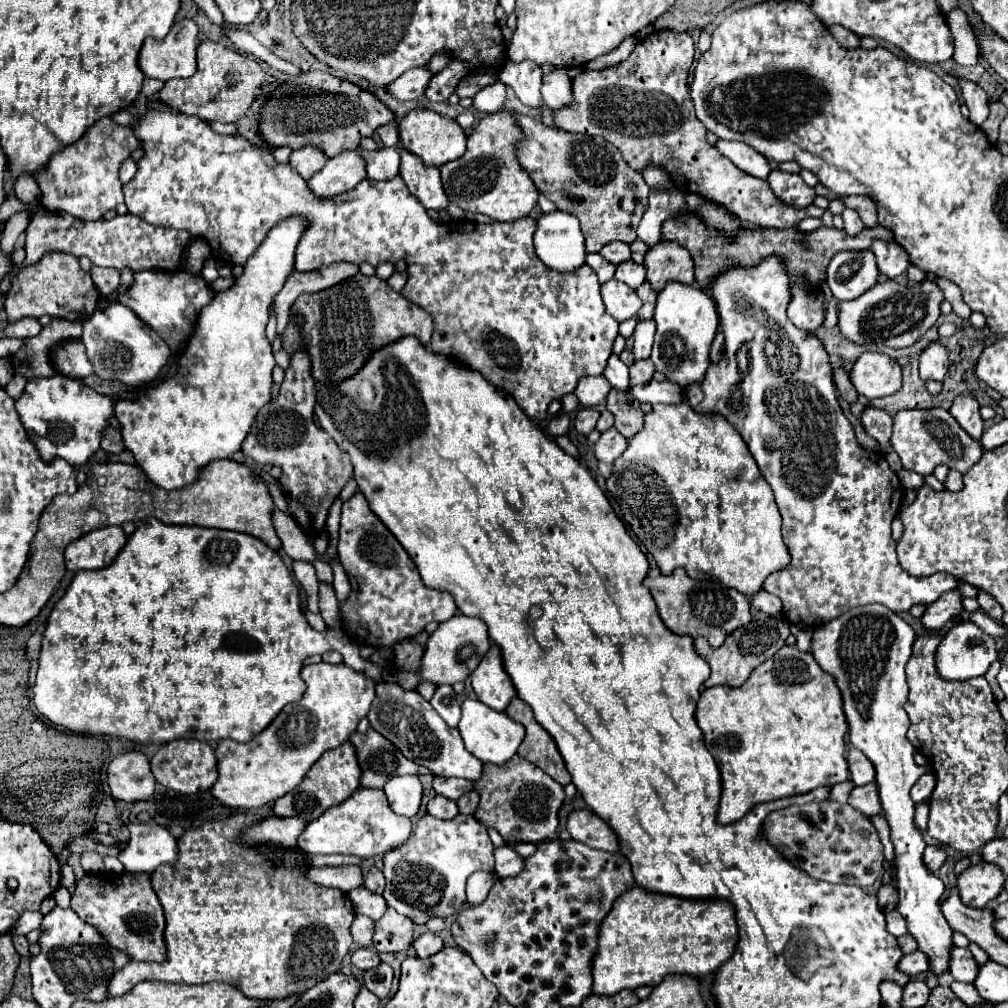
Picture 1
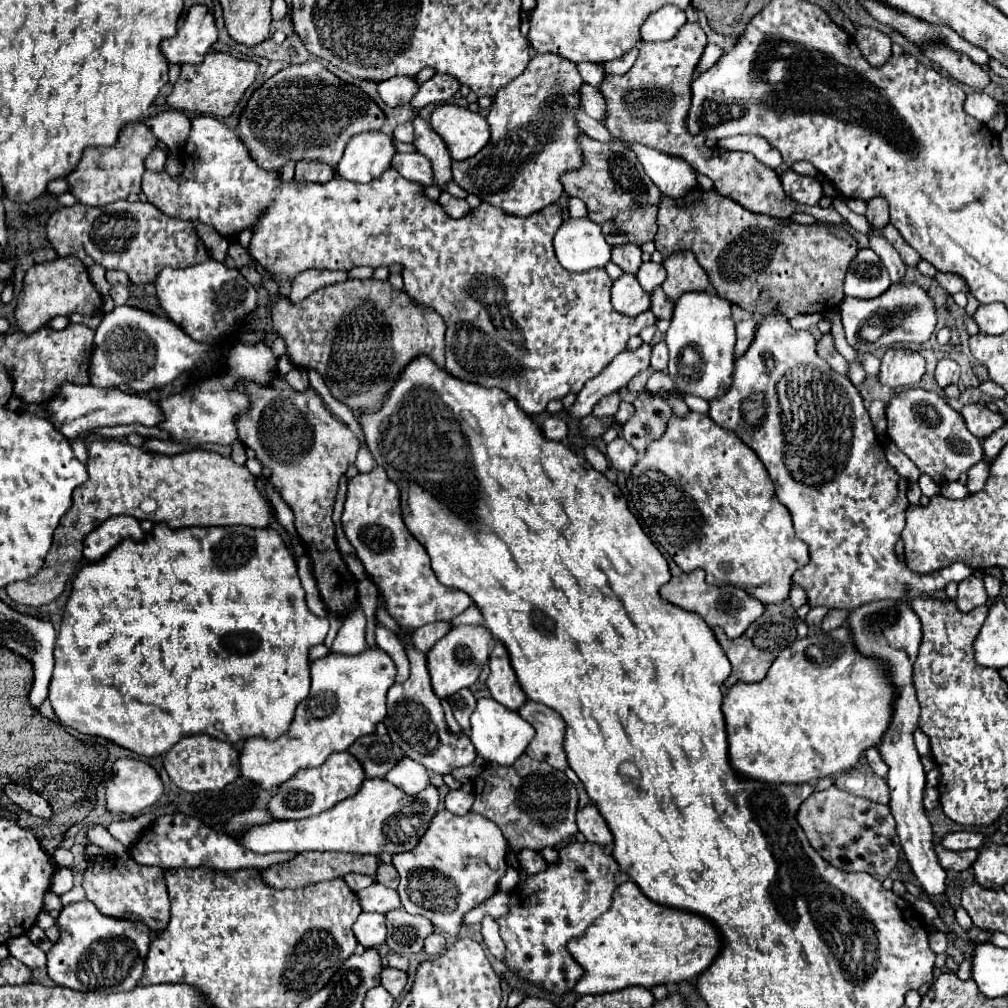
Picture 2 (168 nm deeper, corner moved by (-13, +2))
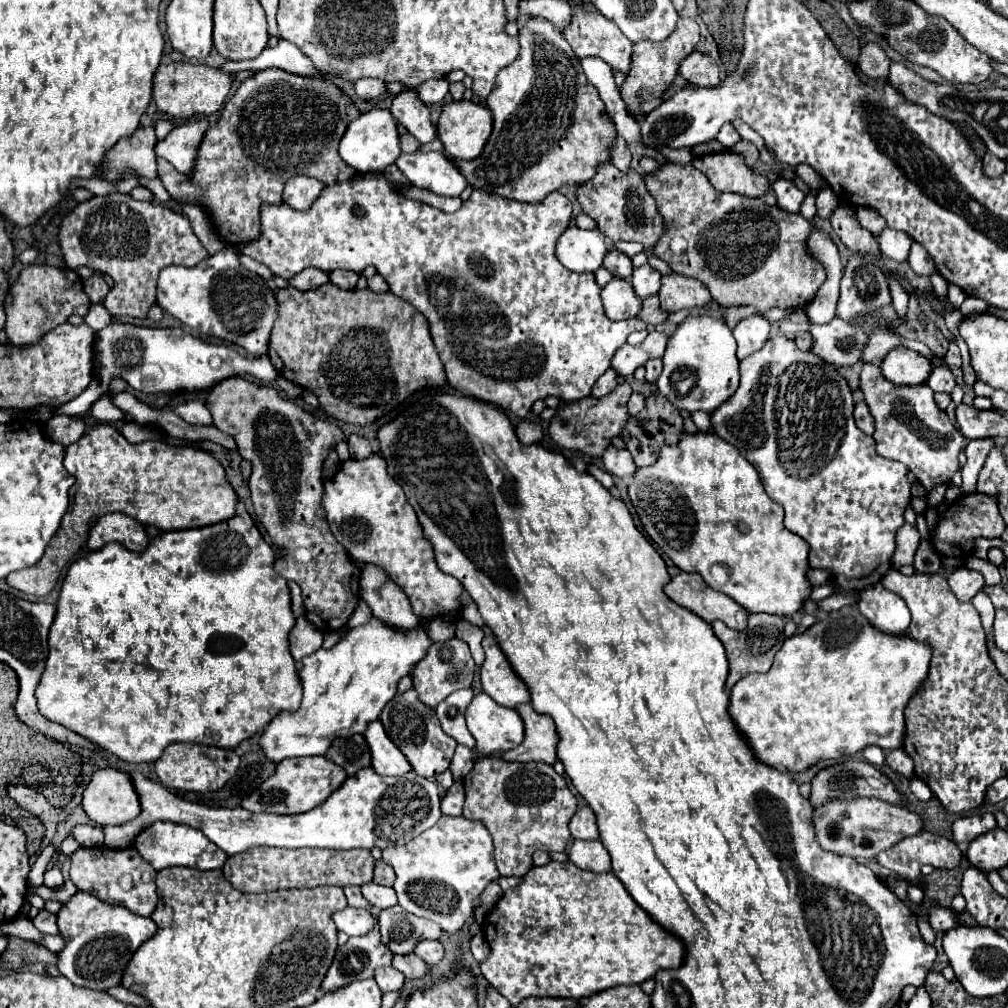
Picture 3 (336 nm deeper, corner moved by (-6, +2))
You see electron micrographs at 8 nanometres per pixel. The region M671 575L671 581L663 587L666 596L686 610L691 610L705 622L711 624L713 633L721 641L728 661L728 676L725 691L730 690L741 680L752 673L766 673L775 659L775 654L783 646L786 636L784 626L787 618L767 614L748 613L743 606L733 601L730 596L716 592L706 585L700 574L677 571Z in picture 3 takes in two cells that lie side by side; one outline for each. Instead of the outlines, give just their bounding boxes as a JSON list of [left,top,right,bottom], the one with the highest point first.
[[663,571,748,630],[712,613,787,691]]

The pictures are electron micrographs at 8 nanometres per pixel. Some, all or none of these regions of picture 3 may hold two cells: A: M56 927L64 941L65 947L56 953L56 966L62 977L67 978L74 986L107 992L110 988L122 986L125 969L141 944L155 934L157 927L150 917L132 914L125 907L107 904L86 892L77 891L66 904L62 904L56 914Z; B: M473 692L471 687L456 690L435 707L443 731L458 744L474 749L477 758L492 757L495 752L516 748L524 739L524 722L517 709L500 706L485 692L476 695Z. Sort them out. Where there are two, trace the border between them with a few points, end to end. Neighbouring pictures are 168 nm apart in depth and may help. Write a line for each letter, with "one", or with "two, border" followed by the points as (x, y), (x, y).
A: one
B: two, border (474, 695), (464, 711), (465, 724), (473, 739), (474, 748)

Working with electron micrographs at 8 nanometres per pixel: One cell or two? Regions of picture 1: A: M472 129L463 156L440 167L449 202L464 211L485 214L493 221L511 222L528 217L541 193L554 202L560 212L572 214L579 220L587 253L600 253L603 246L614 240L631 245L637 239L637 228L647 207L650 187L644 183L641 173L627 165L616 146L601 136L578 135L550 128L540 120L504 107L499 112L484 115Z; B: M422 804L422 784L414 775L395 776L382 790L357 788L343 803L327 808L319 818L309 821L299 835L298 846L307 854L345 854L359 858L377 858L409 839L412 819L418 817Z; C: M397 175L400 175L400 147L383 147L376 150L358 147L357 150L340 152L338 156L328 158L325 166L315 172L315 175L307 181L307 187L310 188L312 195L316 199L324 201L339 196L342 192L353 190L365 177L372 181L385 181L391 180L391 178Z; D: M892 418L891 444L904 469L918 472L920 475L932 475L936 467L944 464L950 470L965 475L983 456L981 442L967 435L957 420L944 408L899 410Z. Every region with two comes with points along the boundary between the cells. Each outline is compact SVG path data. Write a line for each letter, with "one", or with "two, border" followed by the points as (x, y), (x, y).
A: two, border (514, 113), (515, 123), (521, 133), (521, 137), (513, 146), (514, 156), (538, 193)
B: two, border (382, 788), (389, 806), (396, 813), (411, 819)
C: two, border (357, 150), (364, 161), (366, 176)
D: one

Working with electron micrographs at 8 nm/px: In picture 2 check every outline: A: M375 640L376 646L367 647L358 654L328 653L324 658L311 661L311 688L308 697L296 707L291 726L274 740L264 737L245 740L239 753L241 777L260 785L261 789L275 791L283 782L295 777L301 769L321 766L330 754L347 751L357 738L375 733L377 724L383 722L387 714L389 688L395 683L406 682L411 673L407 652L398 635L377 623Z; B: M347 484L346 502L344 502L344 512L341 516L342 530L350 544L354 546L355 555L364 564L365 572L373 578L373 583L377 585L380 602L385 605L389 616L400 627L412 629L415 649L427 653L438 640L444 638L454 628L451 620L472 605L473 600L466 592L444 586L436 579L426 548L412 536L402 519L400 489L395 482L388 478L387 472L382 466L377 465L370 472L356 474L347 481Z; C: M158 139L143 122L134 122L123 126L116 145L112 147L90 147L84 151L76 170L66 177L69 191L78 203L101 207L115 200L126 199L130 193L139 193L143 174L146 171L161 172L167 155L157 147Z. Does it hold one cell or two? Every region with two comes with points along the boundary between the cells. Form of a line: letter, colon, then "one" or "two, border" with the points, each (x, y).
A: two, border (376, 645), (382, 648), (395, 663), (395, 682)
B: two, border (450, 621), (434, 620), (417, 627), (413, 631)
C: two, border (157, 147), (145, 158), (144, 167), (146, 170)

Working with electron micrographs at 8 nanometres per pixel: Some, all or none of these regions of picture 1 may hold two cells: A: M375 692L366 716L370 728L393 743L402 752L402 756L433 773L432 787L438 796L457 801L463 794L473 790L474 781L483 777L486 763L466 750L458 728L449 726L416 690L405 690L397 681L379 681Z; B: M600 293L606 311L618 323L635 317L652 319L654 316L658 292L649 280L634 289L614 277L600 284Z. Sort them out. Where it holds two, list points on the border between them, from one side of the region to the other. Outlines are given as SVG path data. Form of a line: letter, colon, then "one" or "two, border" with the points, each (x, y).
A: two, border (434, 776), (446, 776), (448, 778), (450, 776), (463, 777), (473, 782)
B: two, border (636, 289), (636, 294), (641, 300), (637, 316)

